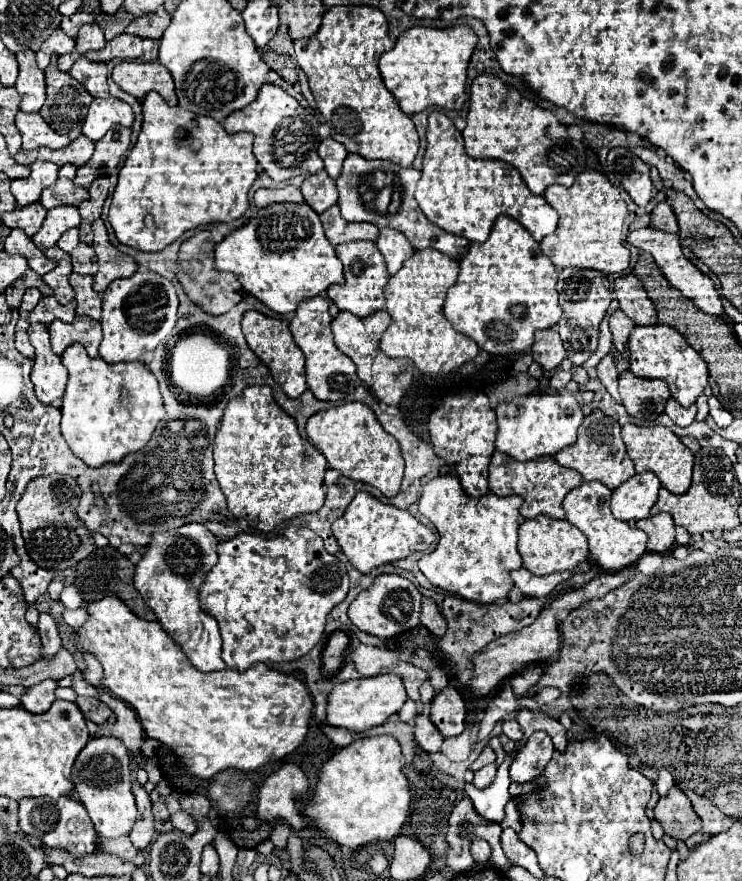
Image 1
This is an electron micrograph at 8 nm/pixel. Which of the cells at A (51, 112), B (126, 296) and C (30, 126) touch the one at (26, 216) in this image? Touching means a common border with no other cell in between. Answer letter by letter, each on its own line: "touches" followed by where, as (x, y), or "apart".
A: apart
B: apart
C: apart

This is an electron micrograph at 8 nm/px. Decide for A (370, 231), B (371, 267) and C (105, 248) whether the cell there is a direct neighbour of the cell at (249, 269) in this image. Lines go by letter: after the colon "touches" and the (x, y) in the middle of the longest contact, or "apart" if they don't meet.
A: touches (324, 232)
B: touches (342, 271)
C: apart

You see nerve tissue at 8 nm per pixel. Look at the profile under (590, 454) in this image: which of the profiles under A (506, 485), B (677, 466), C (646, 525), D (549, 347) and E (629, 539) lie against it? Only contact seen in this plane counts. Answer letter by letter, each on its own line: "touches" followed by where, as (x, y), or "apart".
A: touches (568, 468)
B: touches (627, 451)
C: apart
D: apart
E: touches (599, 482)

